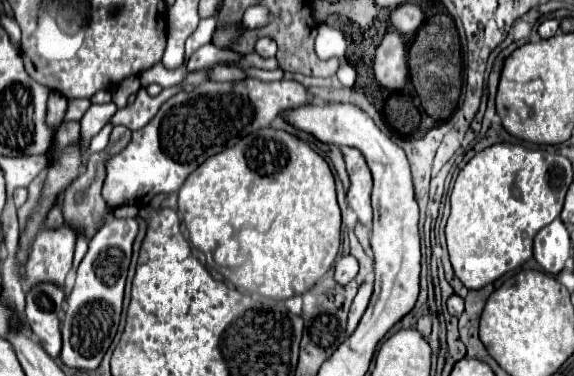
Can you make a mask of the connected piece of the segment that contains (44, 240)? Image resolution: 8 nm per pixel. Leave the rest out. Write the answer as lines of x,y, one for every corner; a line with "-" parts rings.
66,223
56,229
40,231
40,235
36,235
30,247
24,283
32,287
34,283
50,281
62,287
68,271
72,269
74,241
76,229

